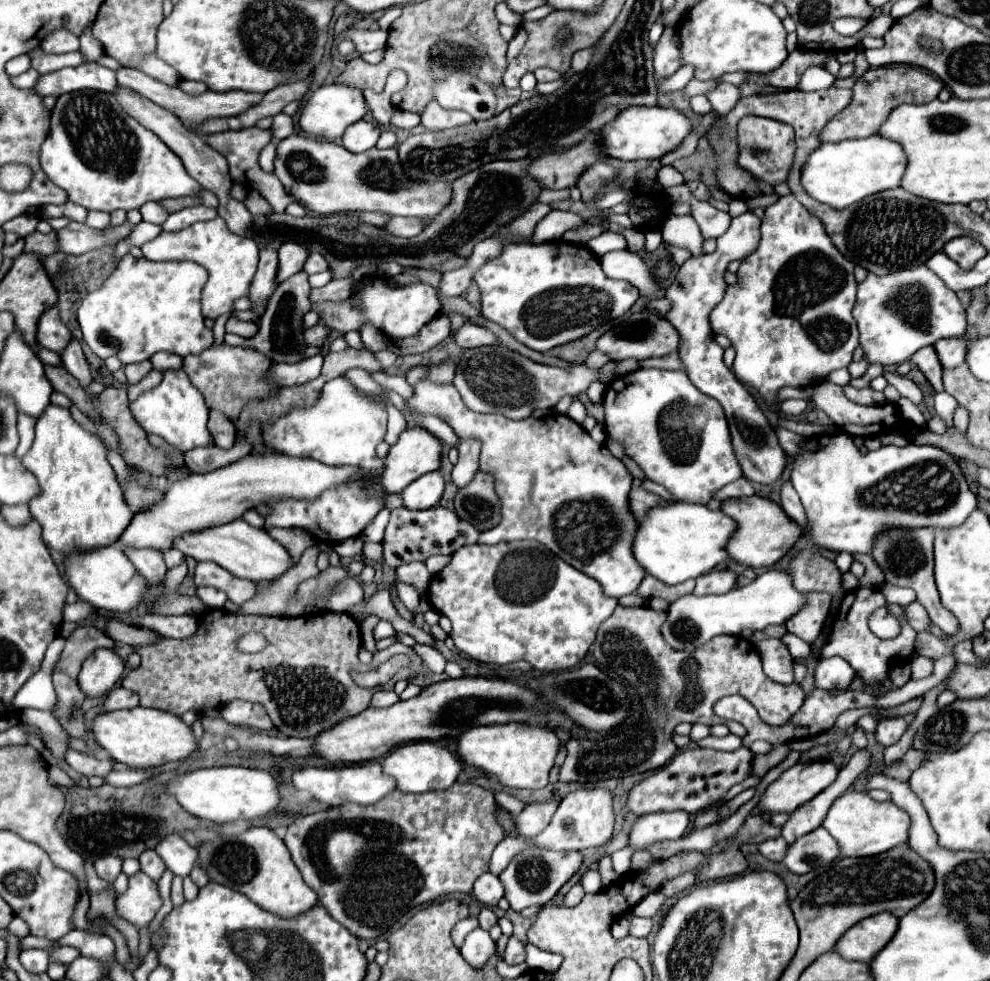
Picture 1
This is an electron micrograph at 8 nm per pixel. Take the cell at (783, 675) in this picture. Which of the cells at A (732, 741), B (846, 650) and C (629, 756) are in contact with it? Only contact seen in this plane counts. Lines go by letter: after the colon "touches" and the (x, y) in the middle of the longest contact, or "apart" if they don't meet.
A: apart
B: apart
C: touches (764, 671)

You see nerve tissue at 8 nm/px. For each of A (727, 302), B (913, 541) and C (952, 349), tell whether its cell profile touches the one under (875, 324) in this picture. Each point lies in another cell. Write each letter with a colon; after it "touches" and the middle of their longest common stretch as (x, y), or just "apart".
A: touches (853, 316)
B: apart
C: touches (950, 338)

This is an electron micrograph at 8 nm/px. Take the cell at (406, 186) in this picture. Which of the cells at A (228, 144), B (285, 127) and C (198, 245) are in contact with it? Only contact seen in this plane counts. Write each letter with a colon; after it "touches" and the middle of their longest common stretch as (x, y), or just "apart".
A: touches (283, 186)
B: touches (285, 137)
C: apart

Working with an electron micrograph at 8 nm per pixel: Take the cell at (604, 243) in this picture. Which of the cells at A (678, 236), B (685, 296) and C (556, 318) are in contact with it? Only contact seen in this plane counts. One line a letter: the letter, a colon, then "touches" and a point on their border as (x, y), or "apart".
A: apart
B: apart
C: touches (592, 251)

